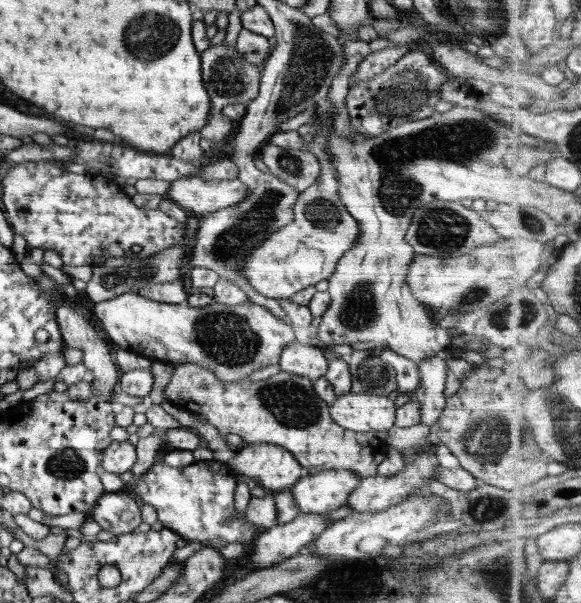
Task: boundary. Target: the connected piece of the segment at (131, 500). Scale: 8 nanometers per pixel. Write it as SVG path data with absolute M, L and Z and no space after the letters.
M104 493L96 507L89 512L89 518L98 522L102 530L114 535L137 531L142 523L140 503L137 497L120 493Z

